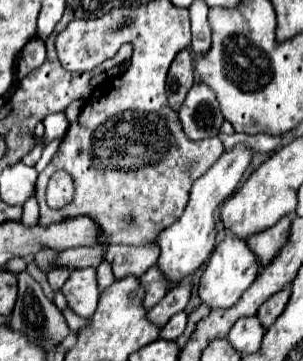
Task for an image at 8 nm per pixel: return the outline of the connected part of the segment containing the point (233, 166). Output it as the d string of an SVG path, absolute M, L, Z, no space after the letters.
M237 145L231 151L223 153L217 163L193 183L189 205L185 207L183 215L171 227L163 229L155 239L155 245L161 251L157 267L161 269L161 273L165 273L165 281L169 283L169 287L179 285L187 277L191 277L209 259L215 245L215 209L219 209L225 199L231 197L249 163L251 151L245 145Z

